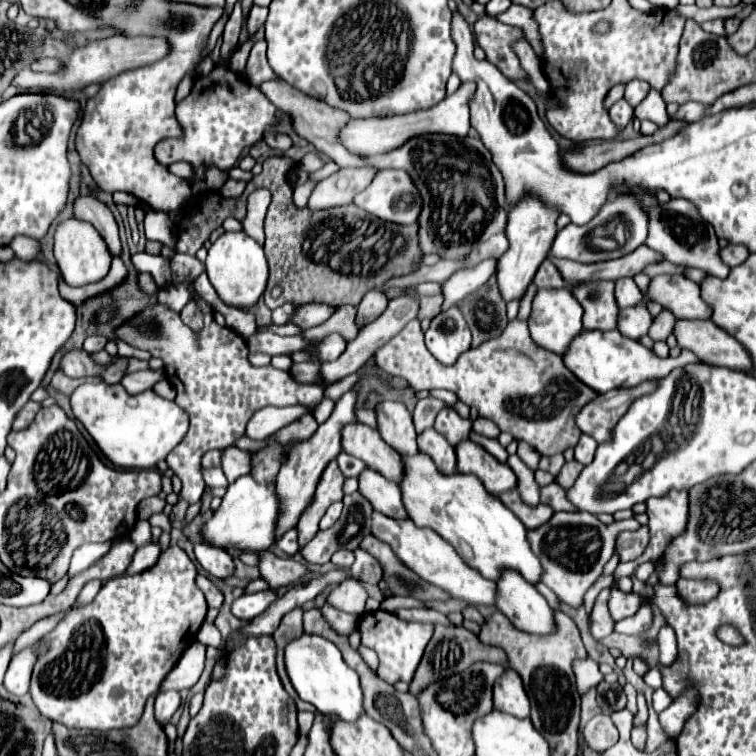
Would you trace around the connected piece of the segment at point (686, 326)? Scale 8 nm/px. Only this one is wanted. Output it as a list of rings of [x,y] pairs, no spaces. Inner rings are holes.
[[[677,320],[673,334],[679,348],[691,350],[705,364],[725,366],[741,372],[753,370],[751,358],[745,350],[741,350],[739,342],[711,320]]]

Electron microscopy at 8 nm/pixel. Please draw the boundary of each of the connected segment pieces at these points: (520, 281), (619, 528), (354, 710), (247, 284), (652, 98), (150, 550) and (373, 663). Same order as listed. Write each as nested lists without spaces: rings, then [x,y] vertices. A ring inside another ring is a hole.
[[[523,198],[517,206],[513,206],[509,210],[509,220],[507,220],[507,238],[509,238],[509,250],[497,260],[497,284],[501,290],[501,298],[505,298],[505,302],[511,300],[521,300],[527,286],[531,284],[537,268],[541,266],[541,262],[547,258],[553,238],[557,234],[557,220],[559,212],[547,208],[539,198]]]
[[[555,512],[545,526],[537,530],[529,530],[529,544],[533,554],[541,560],[545,574],[541,574],[541,582],[547,584],[559,600],[567,602],[573,608],[583,606],[583,596],[589,586],[601,576],[603,566],[613,556],[615,538],[625,530],[637,530],[641,524],[637,520],[621,520],[603,524],[597,516],[589,512]]]
[[[303,634],[301,638],[289,642],[289,646],[285,646],[285,670],[299,698],[311,702],[317,712],[333,714],[349,722],[363,714],[363,692],[359,686],[359,676],[345,664],[339,648],[327,638]]]
[[[225,232],[223,236],[219,236],[209,248],[209,254],[205,260],[205,272],[217,296],[227,306],[235,306],[235,308],[255,306],[267,286],[267,276],[269,276],[263,248],[253,238],[249,238],[245,232]]]
[[[651,90],[647,94],[647,98],[635,108],[635,118],[639,120],[653,120],[657,126],[665,126],[669,122],[669,116],[667,116],[667,110],[665,110],[665,102],[661,98],[661,94],[657,90]]]
[[[147,544],[143,548],[139,548],[133,556],[133,562],[127,568],[127,574],[139,574],[149,570],[159,558],[159,546],[157,544]]]
[[[360,645],[358,651],[366,664],[370,667],[370,669],[376,672],[379,664],[376,652],[373,652],[372,650],[367,647],[364,647],[363,645]]]

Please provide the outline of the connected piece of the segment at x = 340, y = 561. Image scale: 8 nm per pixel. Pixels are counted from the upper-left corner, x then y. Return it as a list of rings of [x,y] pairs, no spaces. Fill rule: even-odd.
[[[337,550],[337,552],[333,554],[333,558],[331,558],[331,562],[333,562],[335,566],[339,566],[339,568],[351,568],[353,560],[355,560],[355,556],[353,556],[353,552],[349,552],[349,550]]]

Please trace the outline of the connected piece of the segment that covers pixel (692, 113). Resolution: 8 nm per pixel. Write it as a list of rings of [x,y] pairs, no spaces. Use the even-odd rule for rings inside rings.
[[[687,102],[683,106],[679,106],[677,114],[673,118],[677,120],[687,120],[687,122],[697,122],[703,118],[703,112],[707,110],[705,104],[699,104],[699,102]]]

